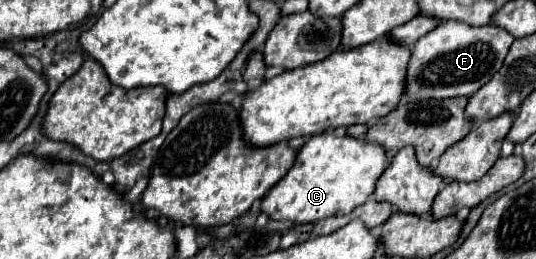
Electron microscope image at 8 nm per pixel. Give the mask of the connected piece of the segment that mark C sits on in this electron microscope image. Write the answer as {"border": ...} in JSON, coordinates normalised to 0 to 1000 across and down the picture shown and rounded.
{"border":[[[599,514],[573,537],[573,552],[558,575],[554,614],[539,668],[491,761],[491,822],[498,822],[509,853],[547,853],[550,869],[562,861],[591,861],[606,838],[621,830],[644,830],[655,822],[662,799],[677,792],[700,737],[703,691],[715,676],[718,645],[726,637],[722,583],[692,544],[662,537],[651,521],[625,521],[625,514]]]}

